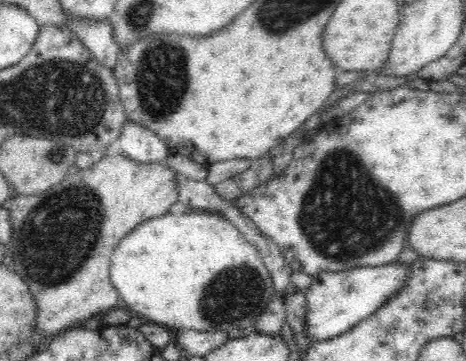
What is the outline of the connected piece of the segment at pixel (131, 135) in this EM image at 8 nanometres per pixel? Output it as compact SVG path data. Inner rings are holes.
M127 121L118 138L122 153L135 163L162 163L169 156L169 148L164 141L150 130Z

